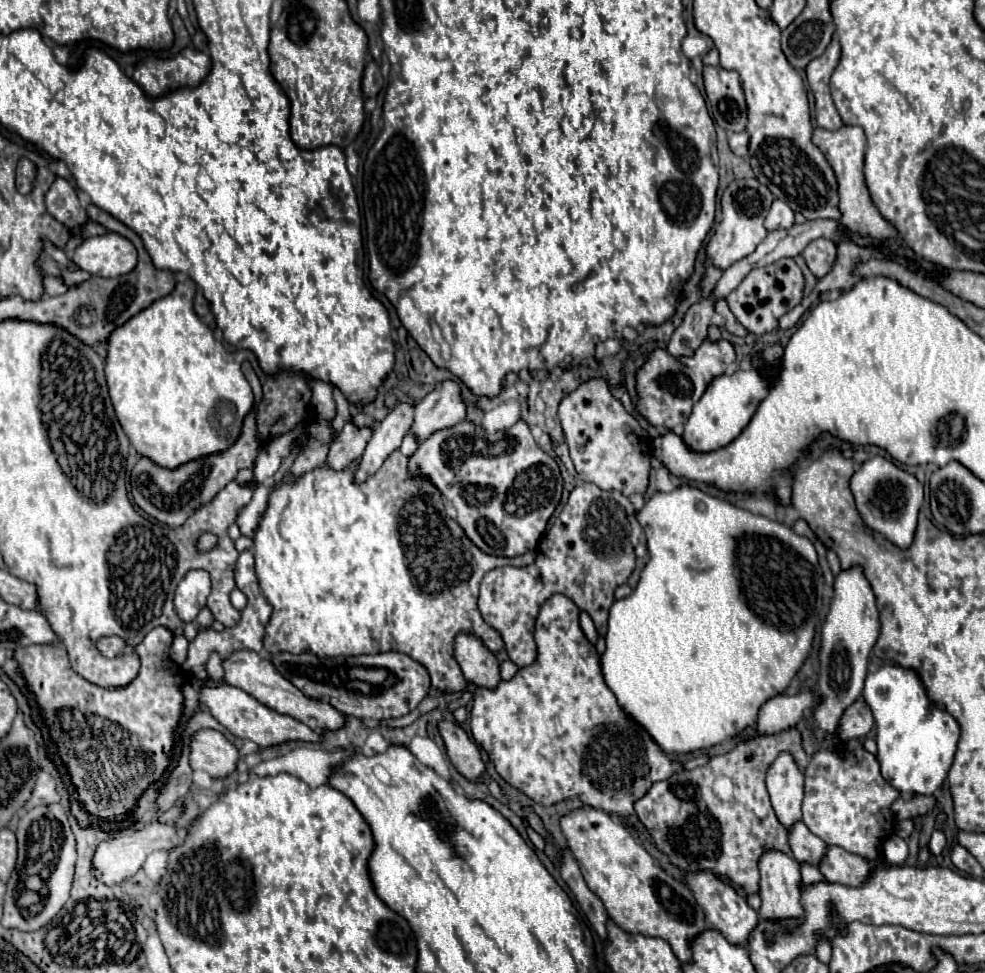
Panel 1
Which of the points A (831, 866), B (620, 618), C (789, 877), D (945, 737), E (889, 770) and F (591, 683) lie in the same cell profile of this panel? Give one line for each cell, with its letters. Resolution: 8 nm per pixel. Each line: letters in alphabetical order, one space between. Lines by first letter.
A
B
C
D E
F

